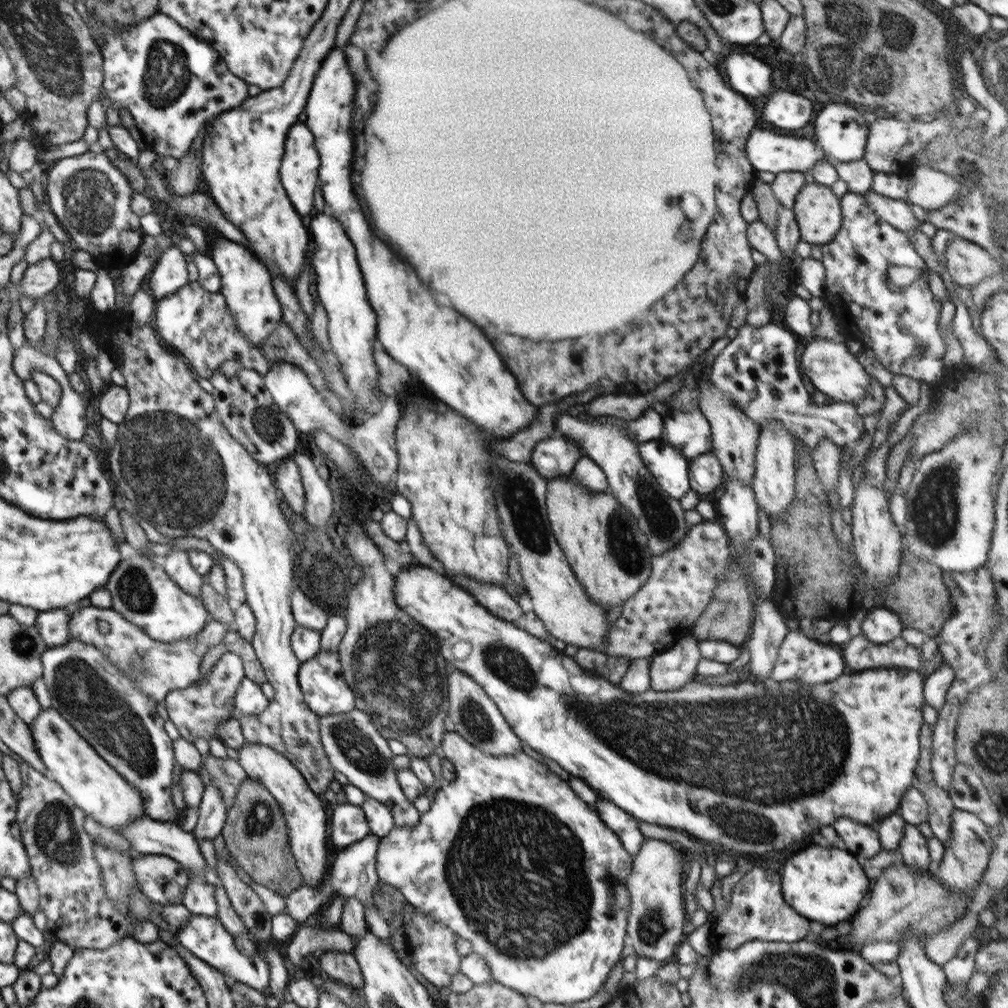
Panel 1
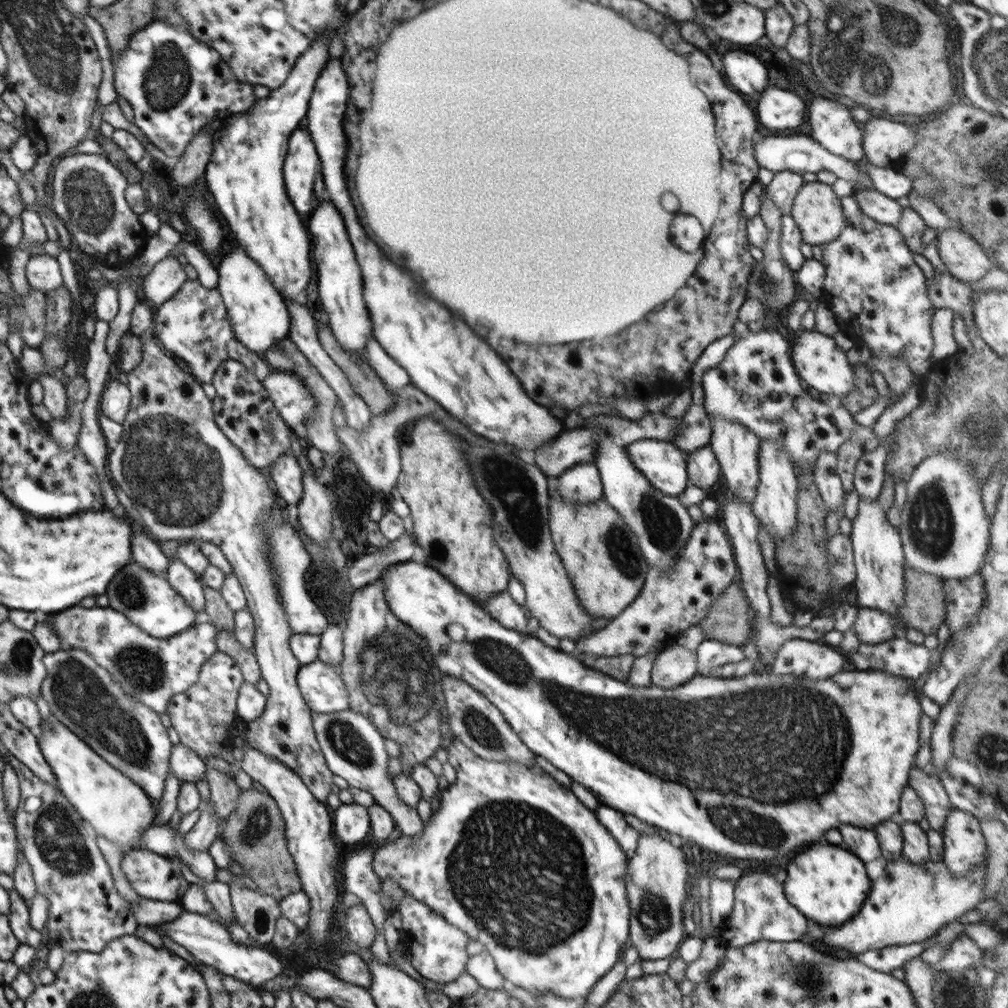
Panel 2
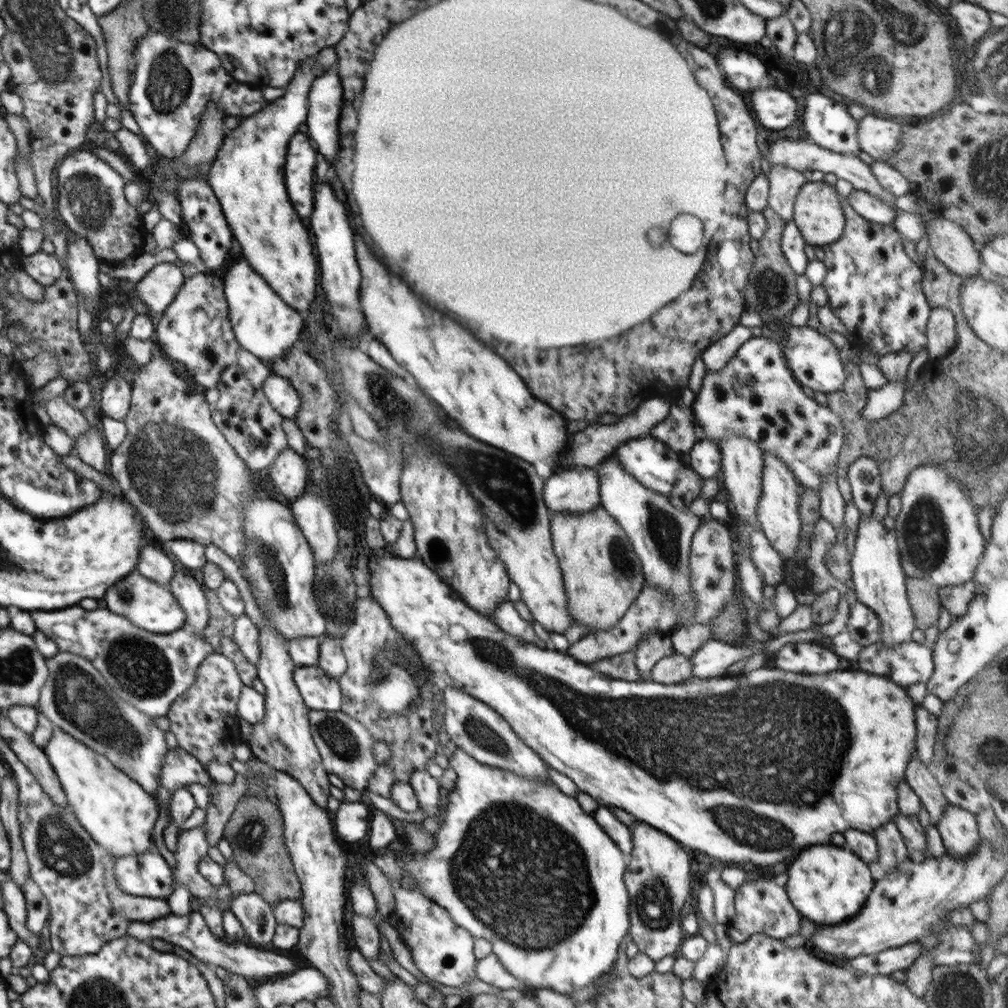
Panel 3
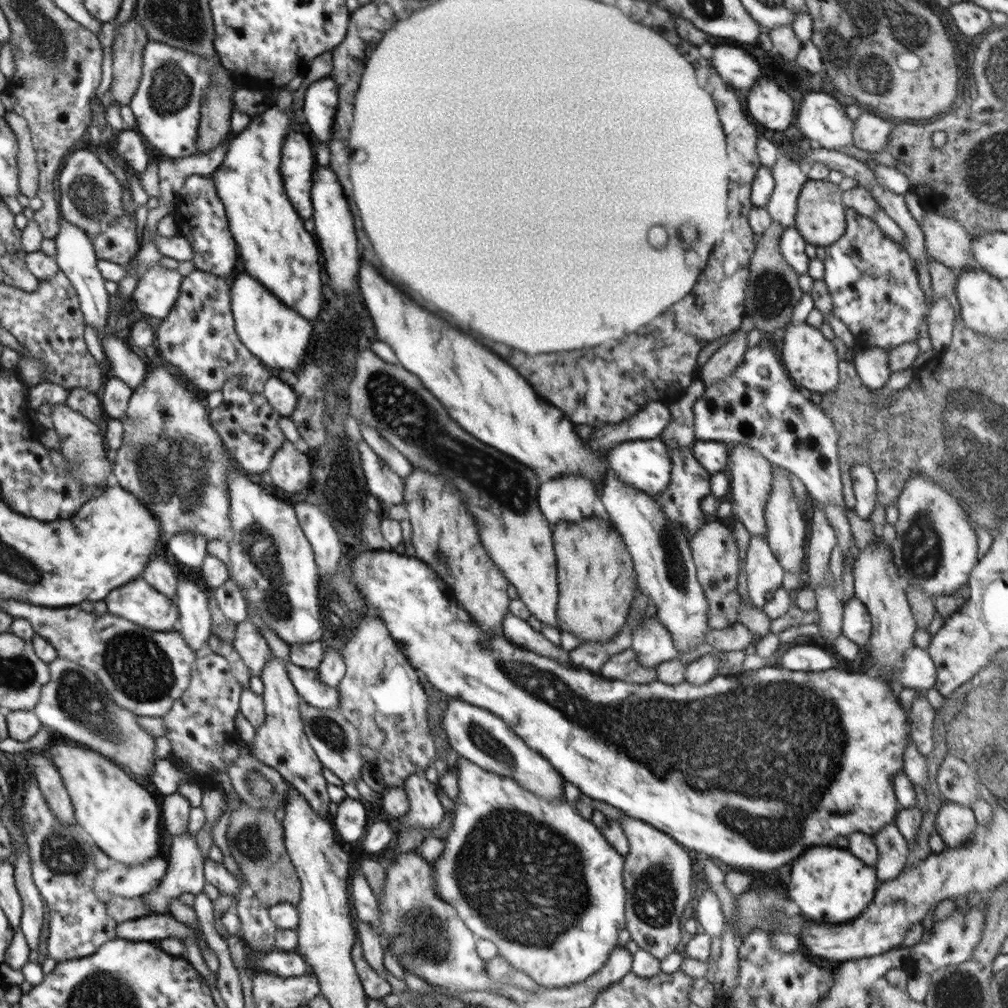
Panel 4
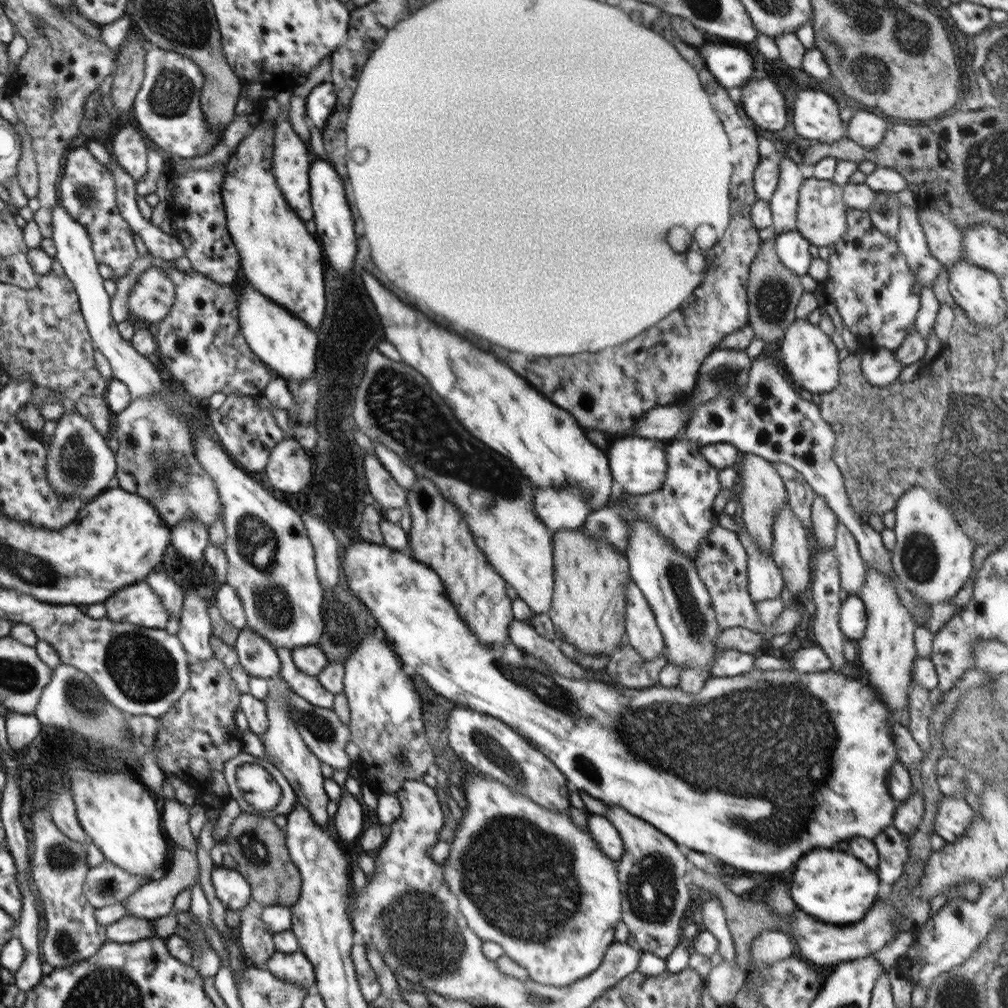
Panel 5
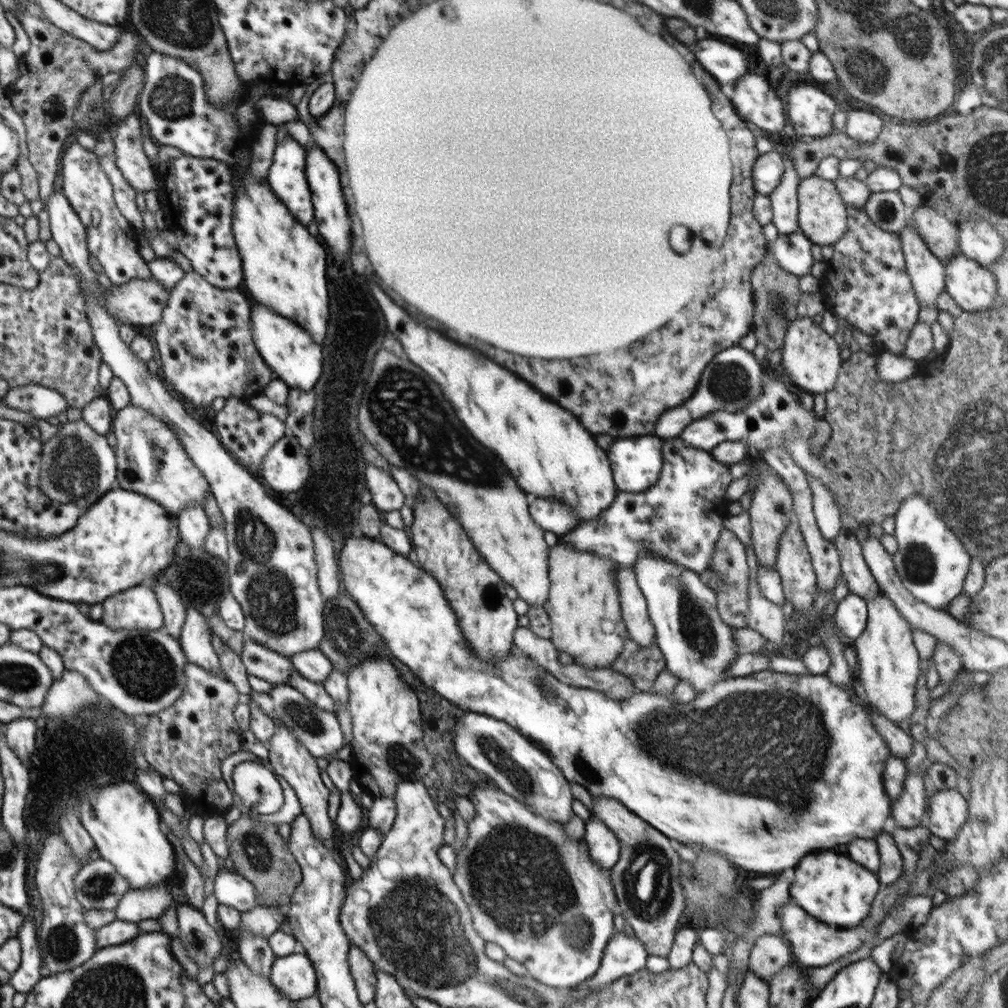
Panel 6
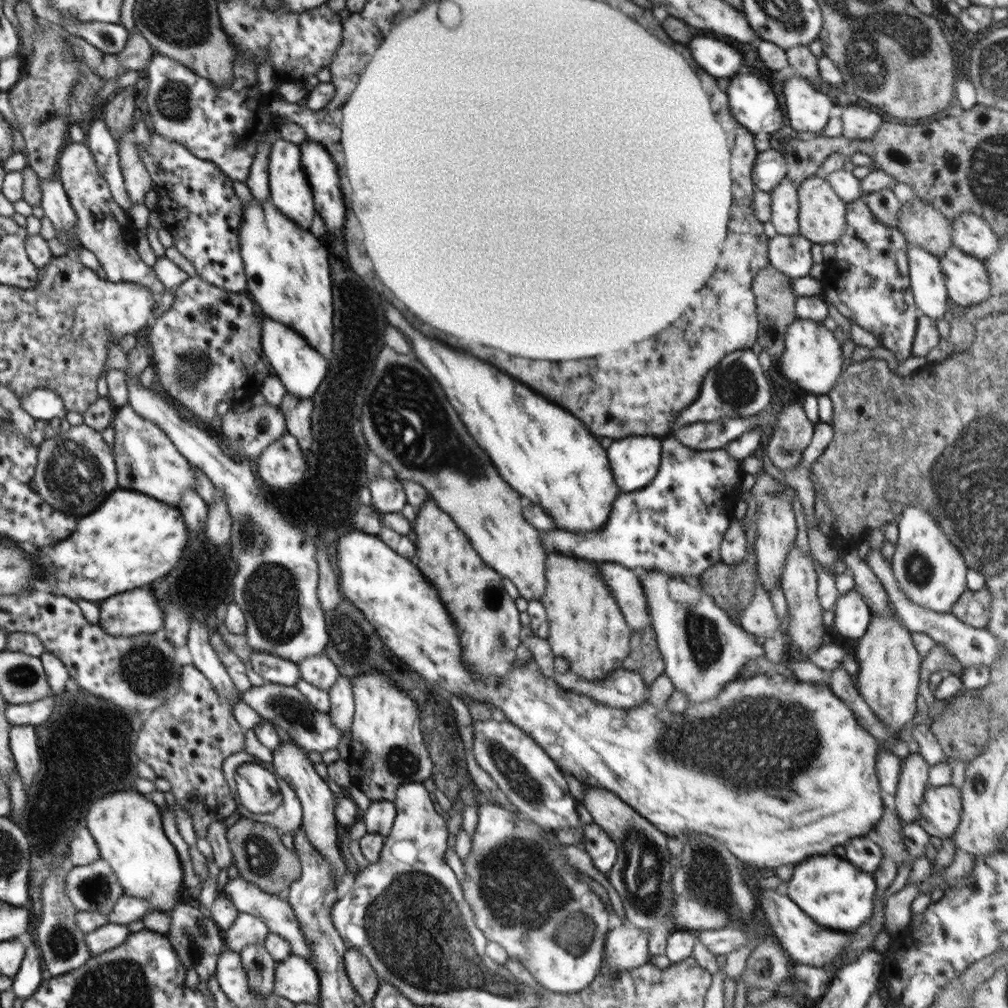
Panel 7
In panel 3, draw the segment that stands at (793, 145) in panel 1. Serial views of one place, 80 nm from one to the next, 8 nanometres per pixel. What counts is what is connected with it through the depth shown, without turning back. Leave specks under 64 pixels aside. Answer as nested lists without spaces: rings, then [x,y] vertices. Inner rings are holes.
[[[804,136],[804,140],[778,140],[778,142],[770,144],[770,146],[768,146],[768,153],[764,155],[764,158],[766,158],[766,162],[770,163],[771,166],[783,164],[788,166],[788,168],[798,170],[798,172],[821,170],[825,174],[836,174],[839,179],[851,182],[854,189],[865,190],[872,196],[883,200],[890,208],[895,210],[896,216],[902,211],[896,207],[897,198],[878,182],[878,179],[871,171],[871,166],[862,162],[862,160],[854,156],[853,153],[838,154],[831,152],[830,150],[818,146],[816,143],[812,143],[810,138]]]

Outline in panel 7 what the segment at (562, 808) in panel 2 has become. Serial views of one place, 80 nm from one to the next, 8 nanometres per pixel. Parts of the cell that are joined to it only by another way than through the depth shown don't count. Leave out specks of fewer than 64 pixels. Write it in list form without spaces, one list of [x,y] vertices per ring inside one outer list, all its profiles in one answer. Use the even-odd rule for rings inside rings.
[[[480,793],[479,795],[479,806],[477,807],[478,822],[476,832],[471,837],[472,847],[471,851],[463,860],[465,868],[465,876],[460,879],[461,887],[465,899],[469,902],[472,910],[475,912],[475,922],[477,927],[486,936],[486,941],[497,942],[506,952],[509,958],[518,960],[521,962],[528,971],[531,972],[533,978],[539,983],[539,985],[549,990],[551,993],[562,993],[566,996],[570,994],[581,992],[586,989],[598,975],[598,971],[601,970],[603,963],[603,956],[605,950],[605,937],[608,934],[608,910],[606,904],[584,883],[579,881],[570,873],[570,866],[567,863],[566,857],[560,854],[560,848],[563,850],[566,845],[560,844],[556,838],[556,832],[550,830],[543,830],[533,820],[530,820],[526,816],[521,814],[521,820],[512,815],[510,811],[506,811],[501,805],[486,799],[486,797]]]

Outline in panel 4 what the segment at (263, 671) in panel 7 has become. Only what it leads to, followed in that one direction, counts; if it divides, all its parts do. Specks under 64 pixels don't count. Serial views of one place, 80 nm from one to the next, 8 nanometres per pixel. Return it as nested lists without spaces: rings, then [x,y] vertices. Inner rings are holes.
[[[249,618],[238,622],[232,644],[254,675],[262,674],[273,655],[261,632]]]

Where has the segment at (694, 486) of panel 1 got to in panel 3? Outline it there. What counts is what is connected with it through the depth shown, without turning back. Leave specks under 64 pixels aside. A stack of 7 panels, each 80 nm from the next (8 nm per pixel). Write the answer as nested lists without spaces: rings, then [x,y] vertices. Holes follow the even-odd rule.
[[[705,438],[694,443],[685,458],[703,480],[716,477],[722,468],[722,453],[715,440]]]

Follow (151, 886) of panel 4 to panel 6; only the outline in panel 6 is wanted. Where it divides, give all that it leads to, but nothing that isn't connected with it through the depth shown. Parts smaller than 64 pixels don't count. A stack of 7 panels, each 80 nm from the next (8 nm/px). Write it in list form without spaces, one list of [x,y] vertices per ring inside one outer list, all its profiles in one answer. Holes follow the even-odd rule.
[[[102,858],[85,862],[73,881],[78,902],[88,910],[115,910],[122,895],[130,890],[128,881]]]

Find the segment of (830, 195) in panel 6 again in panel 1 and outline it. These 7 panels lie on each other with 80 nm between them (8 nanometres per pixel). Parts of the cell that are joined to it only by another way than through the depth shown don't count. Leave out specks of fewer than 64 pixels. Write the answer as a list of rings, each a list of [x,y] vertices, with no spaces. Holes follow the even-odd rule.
[[[807,183],[795,198],[793,211],[801,240],[825,245],[834,240],[843,219],[841,199],[829,186]]]

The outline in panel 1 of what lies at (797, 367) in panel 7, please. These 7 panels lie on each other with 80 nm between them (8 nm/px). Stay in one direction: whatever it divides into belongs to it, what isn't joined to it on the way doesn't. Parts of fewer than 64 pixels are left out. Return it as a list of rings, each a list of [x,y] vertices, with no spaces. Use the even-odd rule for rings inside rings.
[[[812,336],[806,342],[799,362],[801,371],[817,390],[832,397],[838,403],[858,402],[865,397],[871,375],[856,360],[856,355],[850,353],[844,343],[834,342],[828,338]]]

